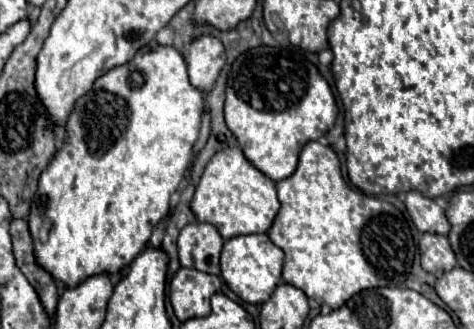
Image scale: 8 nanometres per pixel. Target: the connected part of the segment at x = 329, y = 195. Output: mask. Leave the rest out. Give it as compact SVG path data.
M307 142L297 170L277 182L281 208L269 238L285 252L283 280L329 308L341 308L353 294L377 286L403 286L415 258L405 216L389 202L349 188L331 146Z

